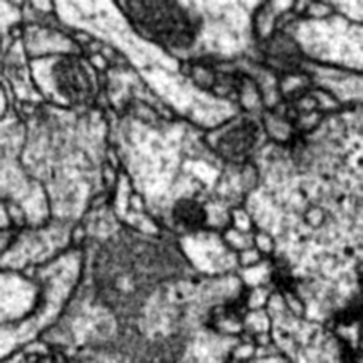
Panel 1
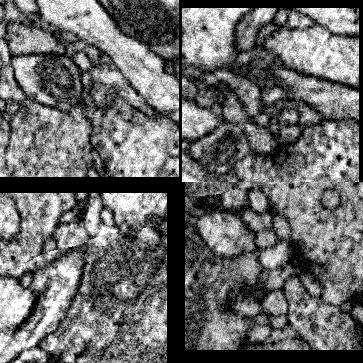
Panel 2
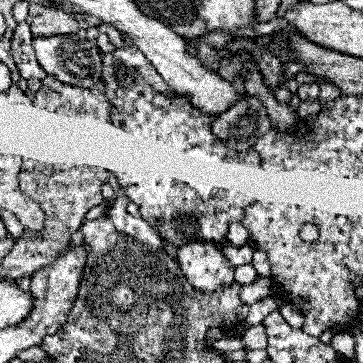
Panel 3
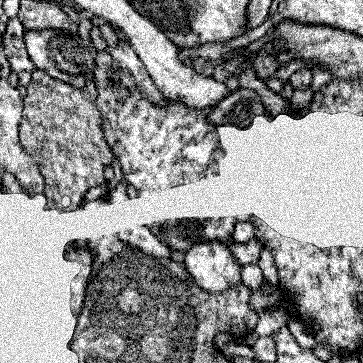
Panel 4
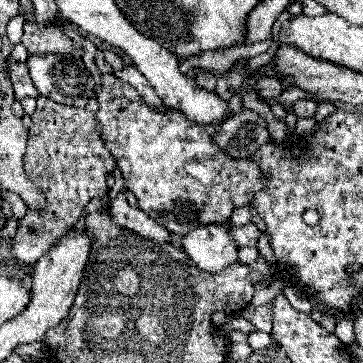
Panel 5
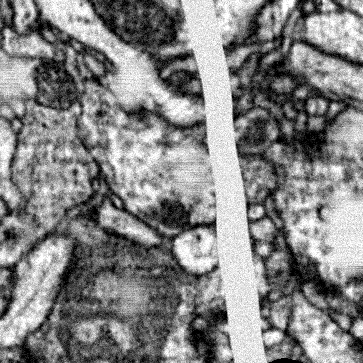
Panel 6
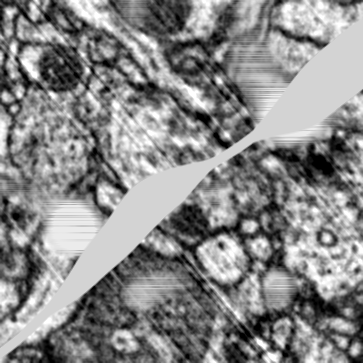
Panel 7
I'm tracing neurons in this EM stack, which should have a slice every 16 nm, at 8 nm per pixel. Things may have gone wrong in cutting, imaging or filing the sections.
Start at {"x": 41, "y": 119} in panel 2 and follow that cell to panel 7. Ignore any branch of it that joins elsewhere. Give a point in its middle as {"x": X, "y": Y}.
{"x": 55, "y": 150}

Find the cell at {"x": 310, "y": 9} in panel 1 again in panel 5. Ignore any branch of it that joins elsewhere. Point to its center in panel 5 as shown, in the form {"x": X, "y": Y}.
{"x": 310, "y": 7}

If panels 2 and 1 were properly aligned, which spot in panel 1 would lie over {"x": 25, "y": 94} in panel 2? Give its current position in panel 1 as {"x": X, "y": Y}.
{"x": 42, "y": 95}

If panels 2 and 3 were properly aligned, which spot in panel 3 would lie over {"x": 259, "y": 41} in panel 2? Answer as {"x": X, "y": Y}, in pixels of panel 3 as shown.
{"x": 281, "y": 12}

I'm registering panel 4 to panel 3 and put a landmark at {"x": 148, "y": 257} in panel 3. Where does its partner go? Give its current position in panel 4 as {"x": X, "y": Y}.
{"x": 153, "y": 265}

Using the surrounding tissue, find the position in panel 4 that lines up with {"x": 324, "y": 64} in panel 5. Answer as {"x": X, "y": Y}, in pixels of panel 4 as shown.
{"x": 318, "y": 28}

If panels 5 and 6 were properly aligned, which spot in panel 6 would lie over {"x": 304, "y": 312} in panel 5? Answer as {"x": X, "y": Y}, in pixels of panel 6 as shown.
{"x": 320, "y": 308}

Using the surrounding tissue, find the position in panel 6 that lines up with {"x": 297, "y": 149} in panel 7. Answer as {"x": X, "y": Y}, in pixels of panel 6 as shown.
{"x": 295, "y": 130}

